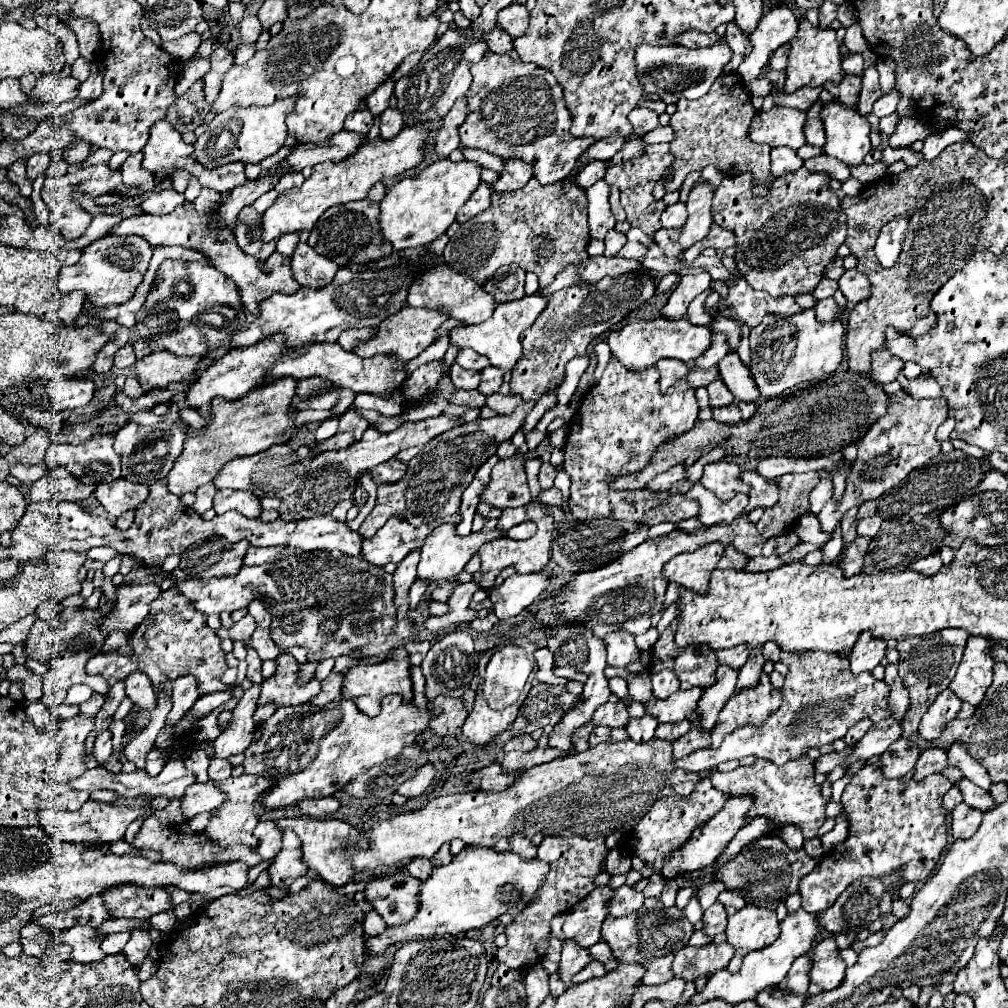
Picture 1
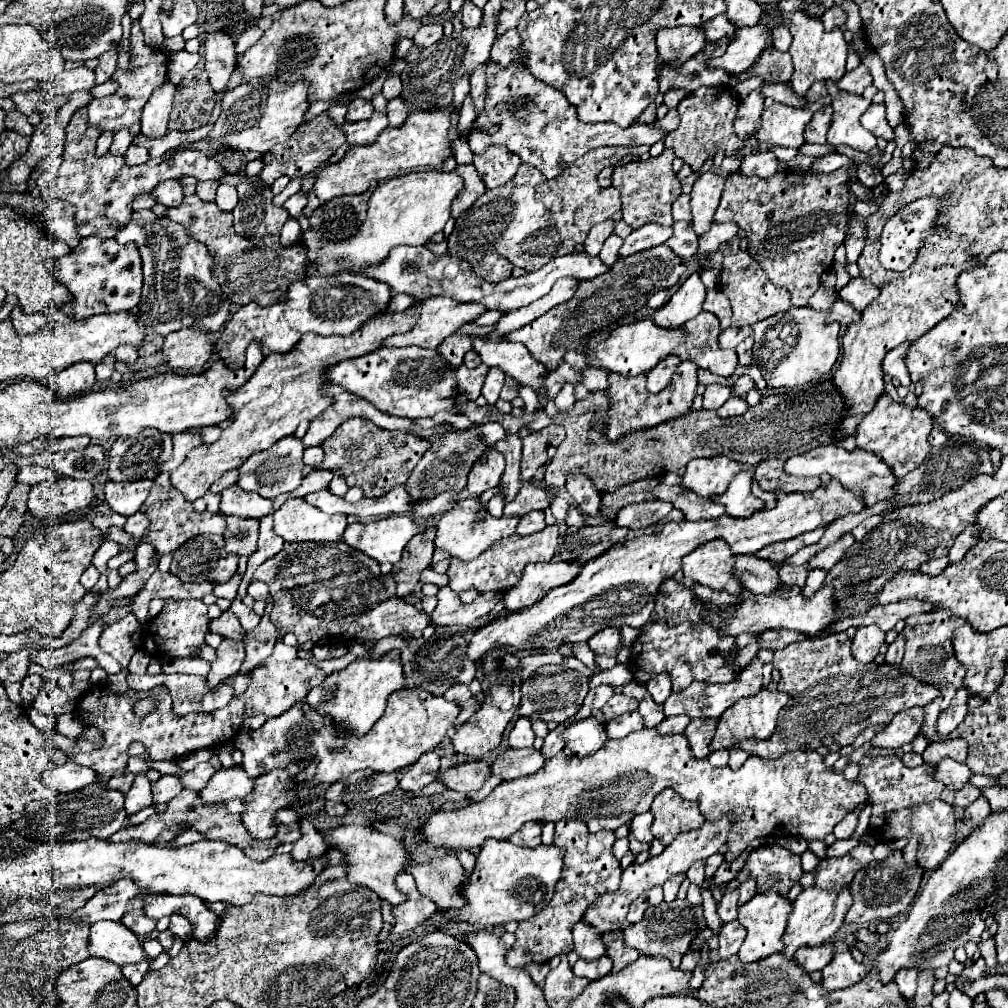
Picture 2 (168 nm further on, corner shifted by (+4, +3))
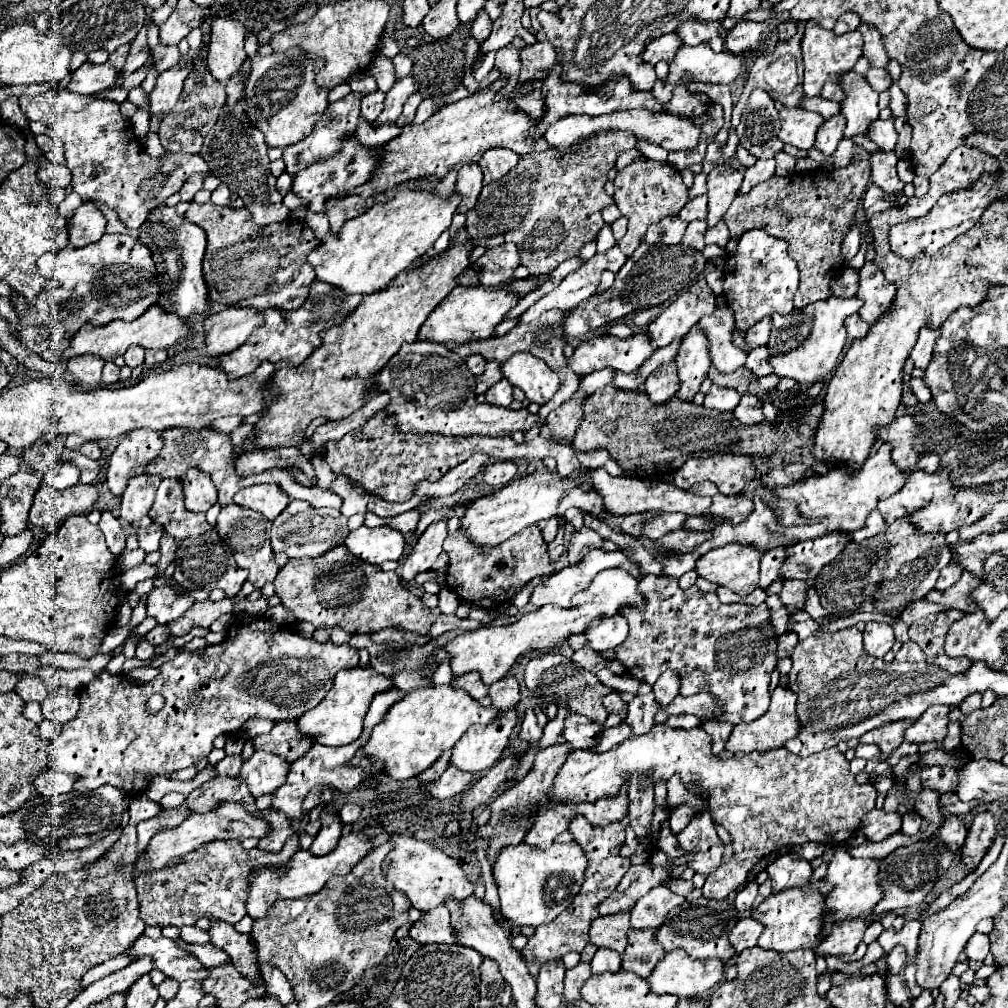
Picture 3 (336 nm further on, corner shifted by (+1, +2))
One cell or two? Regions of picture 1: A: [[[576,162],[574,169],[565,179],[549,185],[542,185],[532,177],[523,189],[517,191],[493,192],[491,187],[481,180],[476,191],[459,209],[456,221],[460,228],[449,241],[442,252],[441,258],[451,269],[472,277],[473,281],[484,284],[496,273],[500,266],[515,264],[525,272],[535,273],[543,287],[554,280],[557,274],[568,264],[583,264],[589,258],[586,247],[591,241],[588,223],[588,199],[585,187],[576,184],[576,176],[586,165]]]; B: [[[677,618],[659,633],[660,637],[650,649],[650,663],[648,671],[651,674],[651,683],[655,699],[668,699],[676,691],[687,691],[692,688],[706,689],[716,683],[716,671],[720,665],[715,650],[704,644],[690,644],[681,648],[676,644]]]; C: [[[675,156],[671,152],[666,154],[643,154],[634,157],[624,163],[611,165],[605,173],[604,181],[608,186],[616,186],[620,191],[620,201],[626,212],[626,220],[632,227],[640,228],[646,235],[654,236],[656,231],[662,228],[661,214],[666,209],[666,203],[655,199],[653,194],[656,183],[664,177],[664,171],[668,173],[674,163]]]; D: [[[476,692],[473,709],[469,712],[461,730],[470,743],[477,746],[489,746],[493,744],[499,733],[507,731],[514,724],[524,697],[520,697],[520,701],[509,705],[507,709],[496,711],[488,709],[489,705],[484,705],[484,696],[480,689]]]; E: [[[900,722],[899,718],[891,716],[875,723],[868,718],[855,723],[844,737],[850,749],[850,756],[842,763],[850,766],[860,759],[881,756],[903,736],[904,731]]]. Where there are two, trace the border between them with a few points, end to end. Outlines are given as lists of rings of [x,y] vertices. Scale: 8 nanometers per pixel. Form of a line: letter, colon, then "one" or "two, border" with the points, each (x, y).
A: two, border (493, 192), (490, 196), (489, 205), (484, 210), (460, 223)
B: two, border (651, 674), (664, 669), (671, 670), (679, 682), (680, 689)
C: one
D: one
E: two, border (874, 723), (863, 736), (850, 749)

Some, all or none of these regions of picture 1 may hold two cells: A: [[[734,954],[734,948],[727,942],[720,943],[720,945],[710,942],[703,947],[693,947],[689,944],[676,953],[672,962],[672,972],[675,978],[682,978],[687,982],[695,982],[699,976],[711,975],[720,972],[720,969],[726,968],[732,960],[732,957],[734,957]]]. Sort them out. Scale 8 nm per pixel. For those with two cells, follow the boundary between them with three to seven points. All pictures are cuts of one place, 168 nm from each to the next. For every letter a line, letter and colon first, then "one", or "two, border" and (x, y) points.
A: one

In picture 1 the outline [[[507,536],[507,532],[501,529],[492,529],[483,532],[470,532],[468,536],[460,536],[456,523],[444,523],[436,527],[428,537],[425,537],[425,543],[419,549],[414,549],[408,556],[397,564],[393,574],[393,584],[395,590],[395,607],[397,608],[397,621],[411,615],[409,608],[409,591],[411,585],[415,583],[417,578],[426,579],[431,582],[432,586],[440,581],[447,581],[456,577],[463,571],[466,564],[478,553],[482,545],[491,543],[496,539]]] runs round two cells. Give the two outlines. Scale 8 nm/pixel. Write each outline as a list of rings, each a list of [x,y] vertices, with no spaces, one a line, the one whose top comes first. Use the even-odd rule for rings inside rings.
[[[444,523],[444,525],[436,527],[428,537],[425,537],[425,543],[421,546],[417,578],[429,580],[432,586],[440,581],[452,579],[452,577],[456,577],[463,571],[466,564],[478,553],[482,545],[506,536],[506,531],[497,528],[483,533],[482,531],[479,531],[479,533],[470,532],[468,536],[460,536],[456,523]]]
[[[421,548],[414,549],[408,556],[397,564],[393,574],[395,590],[395,607],[397,608],[397,621],[411,615],[409,608],[409,591],[411,585],[417,580],[417,568],[421,558]]]

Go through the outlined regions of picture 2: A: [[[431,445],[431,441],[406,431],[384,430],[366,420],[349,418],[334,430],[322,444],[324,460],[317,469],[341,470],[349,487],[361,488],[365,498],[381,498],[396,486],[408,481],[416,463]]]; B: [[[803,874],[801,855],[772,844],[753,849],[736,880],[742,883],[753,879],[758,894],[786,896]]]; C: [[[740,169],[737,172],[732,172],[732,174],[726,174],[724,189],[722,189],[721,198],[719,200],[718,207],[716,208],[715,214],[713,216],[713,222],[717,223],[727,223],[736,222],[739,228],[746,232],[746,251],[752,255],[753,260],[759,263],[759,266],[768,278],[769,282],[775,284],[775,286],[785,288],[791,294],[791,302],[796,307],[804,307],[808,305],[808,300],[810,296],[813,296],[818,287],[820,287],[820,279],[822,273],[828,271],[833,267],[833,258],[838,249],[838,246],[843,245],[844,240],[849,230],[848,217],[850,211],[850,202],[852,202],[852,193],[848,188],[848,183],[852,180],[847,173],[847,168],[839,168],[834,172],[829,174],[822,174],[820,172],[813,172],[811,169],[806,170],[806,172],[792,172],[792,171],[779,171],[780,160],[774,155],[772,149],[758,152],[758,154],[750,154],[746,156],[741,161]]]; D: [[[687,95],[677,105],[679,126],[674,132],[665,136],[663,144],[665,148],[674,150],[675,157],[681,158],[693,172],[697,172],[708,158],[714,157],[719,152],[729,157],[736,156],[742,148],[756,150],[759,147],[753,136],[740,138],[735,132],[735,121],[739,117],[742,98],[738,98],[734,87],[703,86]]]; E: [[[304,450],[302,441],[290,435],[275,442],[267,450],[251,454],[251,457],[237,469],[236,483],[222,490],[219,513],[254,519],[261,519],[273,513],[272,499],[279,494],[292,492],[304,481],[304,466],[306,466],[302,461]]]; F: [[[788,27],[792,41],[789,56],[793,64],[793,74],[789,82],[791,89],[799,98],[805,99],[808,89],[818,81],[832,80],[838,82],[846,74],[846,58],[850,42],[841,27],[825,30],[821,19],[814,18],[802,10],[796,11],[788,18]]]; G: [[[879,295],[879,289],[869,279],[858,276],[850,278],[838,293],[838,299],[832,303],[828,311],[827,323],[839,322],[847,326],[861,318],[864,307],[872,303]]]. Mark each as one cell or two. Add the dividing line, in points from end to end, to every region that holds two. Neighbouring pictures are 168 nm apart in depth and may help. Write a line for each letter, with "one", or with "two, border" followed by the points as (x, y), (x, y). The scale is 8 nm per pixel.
A: one
B: one
C: two, border (739, 171), (747, 175), (760, 177), (767, 177), (779, 171)
D: one
E: two, border (234, 483), (246, 491), (256, 491), (261, 496), (271, 499)
F: one
G: two, border (839, 297), (847, 301), (860, 313)

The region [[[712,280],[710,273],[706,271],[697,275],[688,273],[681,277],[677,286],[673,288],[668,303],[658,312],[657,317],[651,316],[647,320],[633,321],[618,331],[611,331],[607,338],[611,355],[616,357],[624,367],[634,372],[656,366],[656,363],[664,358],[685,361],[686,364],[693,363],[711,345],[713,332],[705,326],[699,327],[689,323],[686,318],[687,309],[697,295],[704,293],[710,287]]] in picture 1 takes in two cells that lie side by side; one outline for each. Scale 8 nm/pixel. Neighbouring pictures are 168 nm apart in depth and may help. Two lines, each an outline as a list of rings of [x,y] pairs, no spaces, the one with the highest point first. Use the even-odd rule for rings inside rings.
[[[706,271],[698,273],[688,273],[679,280],[679,283],[672,290],[672,295],[668,299],[659,315],[669,321],[678,321],[687,316],[687,309],[690,302],[696,298],[697,295],[704,293],[710,287],[712,281],[710,273]]]
[[[658,315],[650,319],[641,319],[628,323],[618,331],[611,331],[607,338],[611,355],[630,371],[639,372],[656,366],[660,359],[672,358],[691,364],[711,345],[711,329],[705,326],[692,325],[687,318],[669,321]]]

